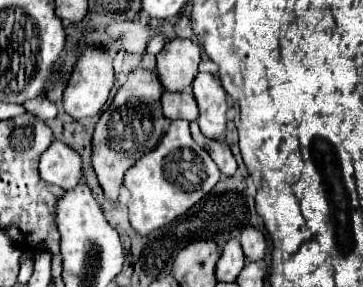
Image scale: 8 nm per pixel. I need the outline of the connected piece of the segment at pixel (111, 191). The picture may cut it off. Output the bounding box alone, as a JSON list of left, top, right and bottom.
[92,71,170,203]

